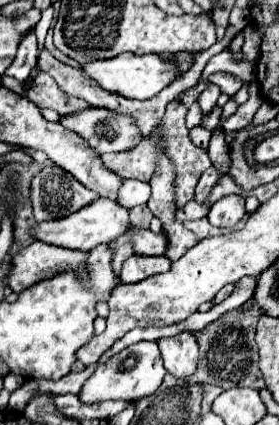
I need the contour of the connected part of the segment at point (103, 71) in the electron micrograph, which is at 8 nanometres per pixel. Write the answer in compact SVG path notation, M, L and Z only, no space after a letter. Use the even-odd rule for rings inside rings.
M120 53L118 57L112 57L112 59L92 61L84 65L84 71L110 93L118 93L130 99L150 99L180 77L178 63L174 59L164 59L164 55L158 55L158 53L144 53L144 55Z

